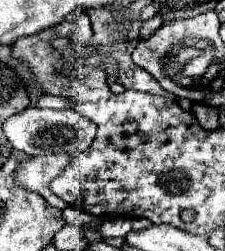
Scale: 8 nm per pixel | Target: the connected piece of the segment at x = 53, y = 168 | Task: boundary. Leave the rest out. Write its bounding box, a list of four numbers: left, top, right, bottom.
[16,153,72,209]

